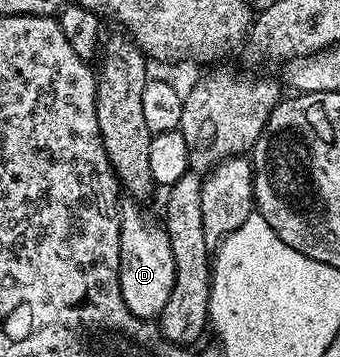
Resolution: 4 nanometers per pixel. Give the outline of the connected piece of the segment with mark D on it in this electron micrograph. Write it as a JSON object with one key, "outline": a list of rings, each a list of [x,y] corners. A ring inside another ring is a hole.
{"outline":[[[125,200],[120,207],[120,290],[126,307],[139,317],[159,318],[162,307],[166,307],[166,299],[170,299],[170,291],[174,291],[176,268],[174,267],[174,251],[170,251],[170,239],[163,224],[158,223],[148,213],[139,209],[137,202]]]}

